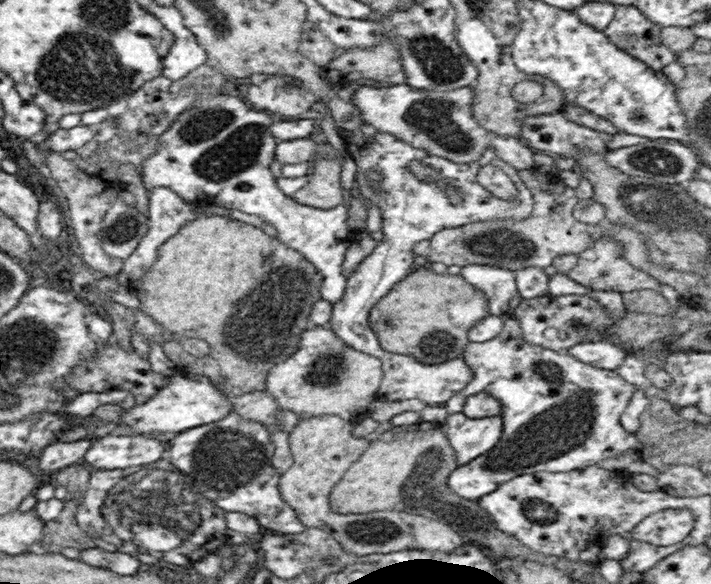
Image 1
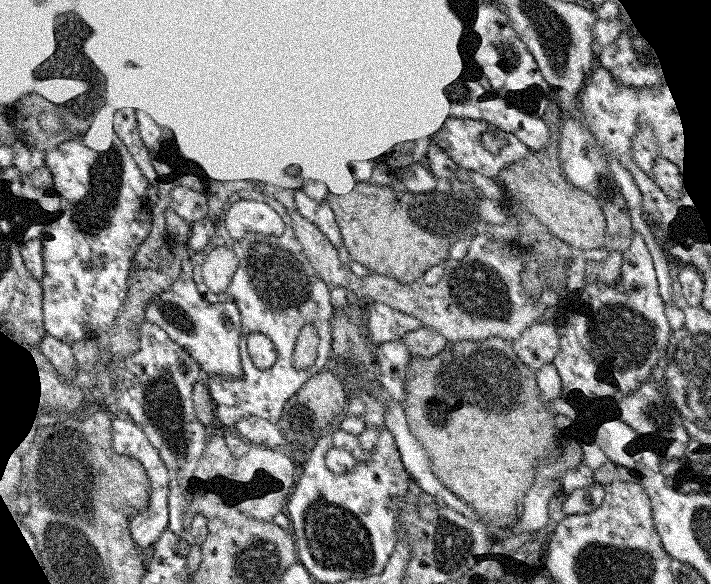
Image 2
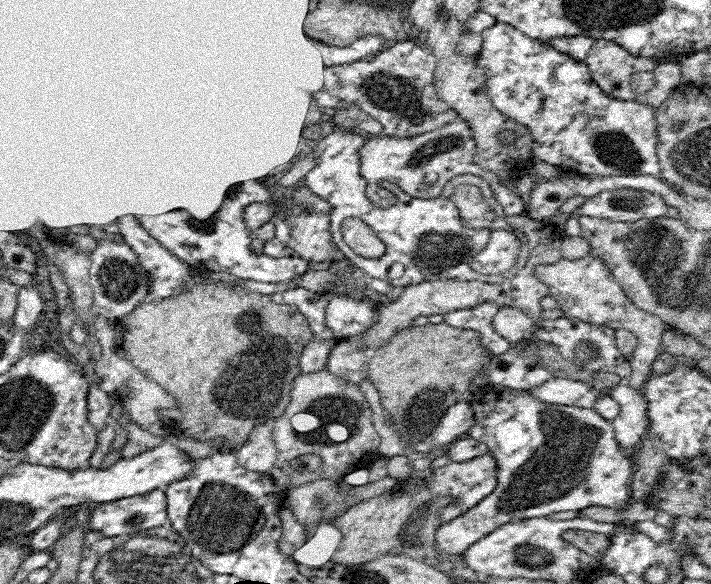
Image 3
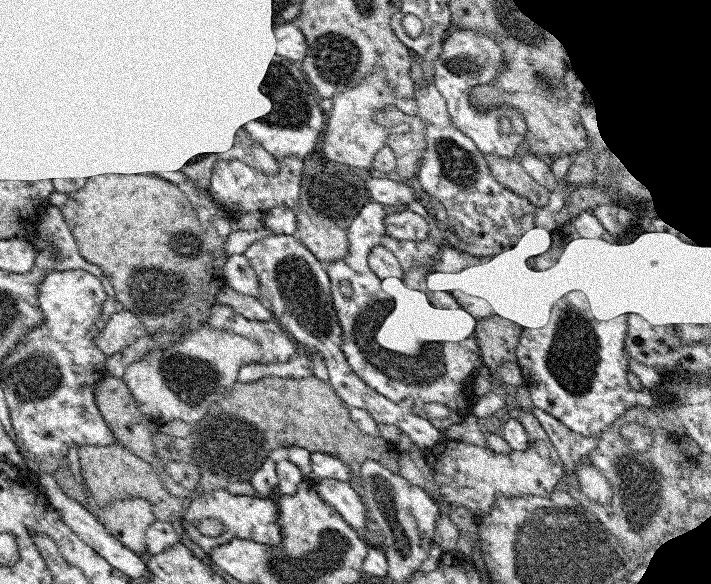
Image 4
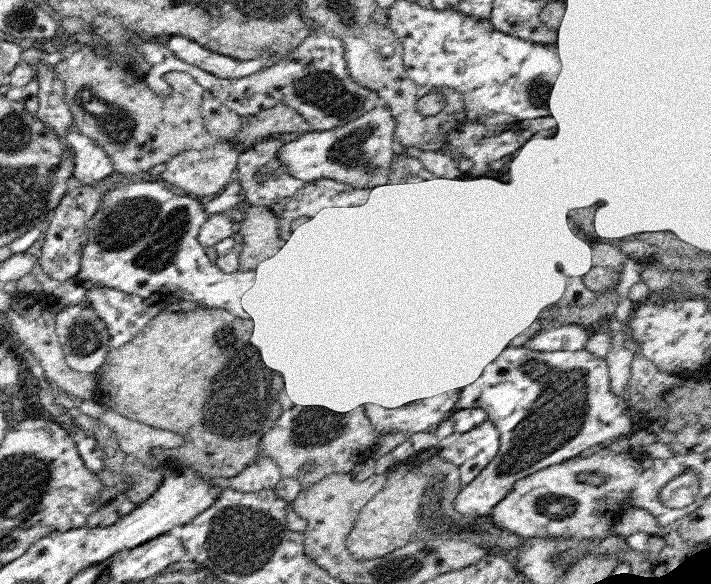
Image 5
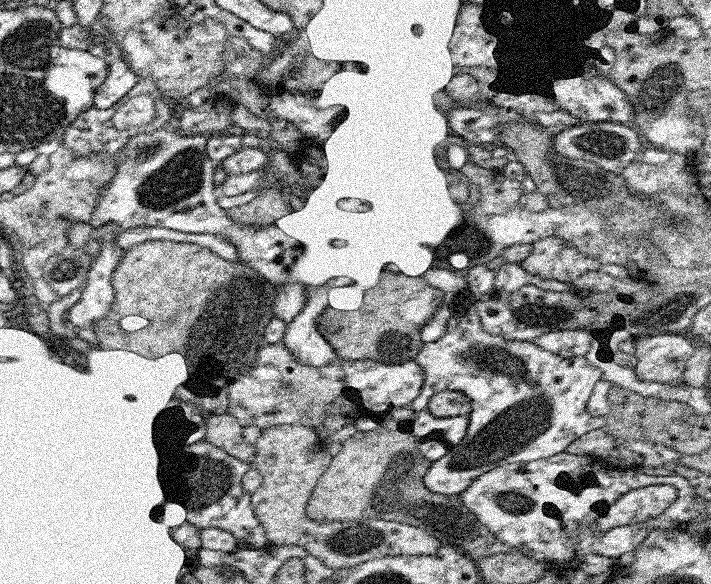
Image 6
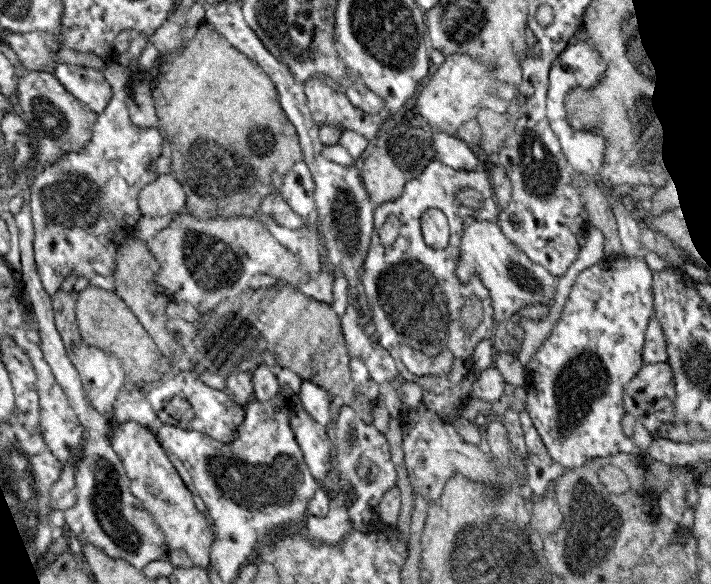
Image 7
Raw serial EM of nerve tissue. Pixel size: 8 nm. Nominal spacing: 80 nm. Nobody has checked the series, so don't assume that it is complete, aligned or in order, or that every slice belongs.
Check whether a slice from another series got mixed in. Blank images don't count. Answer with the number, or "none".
none

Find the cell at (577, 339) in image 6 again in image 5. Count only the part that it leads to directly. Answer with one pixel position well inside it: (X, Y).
(568, 338)

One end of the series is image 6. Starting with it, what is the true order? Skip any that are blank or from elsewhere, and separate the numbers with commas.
6, 1, 5, 3, 2, 7, 4

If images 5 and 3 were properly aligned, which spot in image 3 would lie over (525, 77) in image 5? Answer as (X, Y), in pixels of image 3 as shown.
(605, 132)

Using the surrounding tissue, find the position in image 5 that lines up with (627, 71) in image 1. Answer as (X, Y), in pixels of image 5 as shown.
(523, 57)

